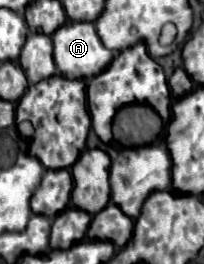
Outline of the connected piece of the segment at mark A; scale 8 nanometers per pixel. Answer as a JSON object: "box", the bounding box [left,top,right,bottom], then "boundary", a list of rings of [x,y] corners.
{"box":[52,22,114,80],"boundary":[[[66,22],[66,26],[58,30],[58,34],[52,34],[52,42],[54,42],[54,62],[64,78],[90,80],[100,72],[104,72],[114,58],[112,50],[106,50],[106,46],[102,46],[102,40],[98,38],[98,32],[92,22]]]}

